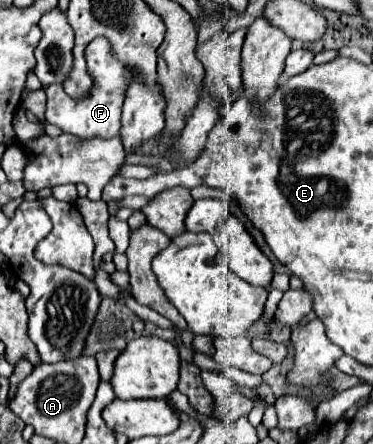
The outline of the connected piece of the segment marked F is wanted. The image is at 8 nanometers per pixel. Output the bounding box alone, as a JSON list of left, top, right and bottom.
[47,38,127,138]

